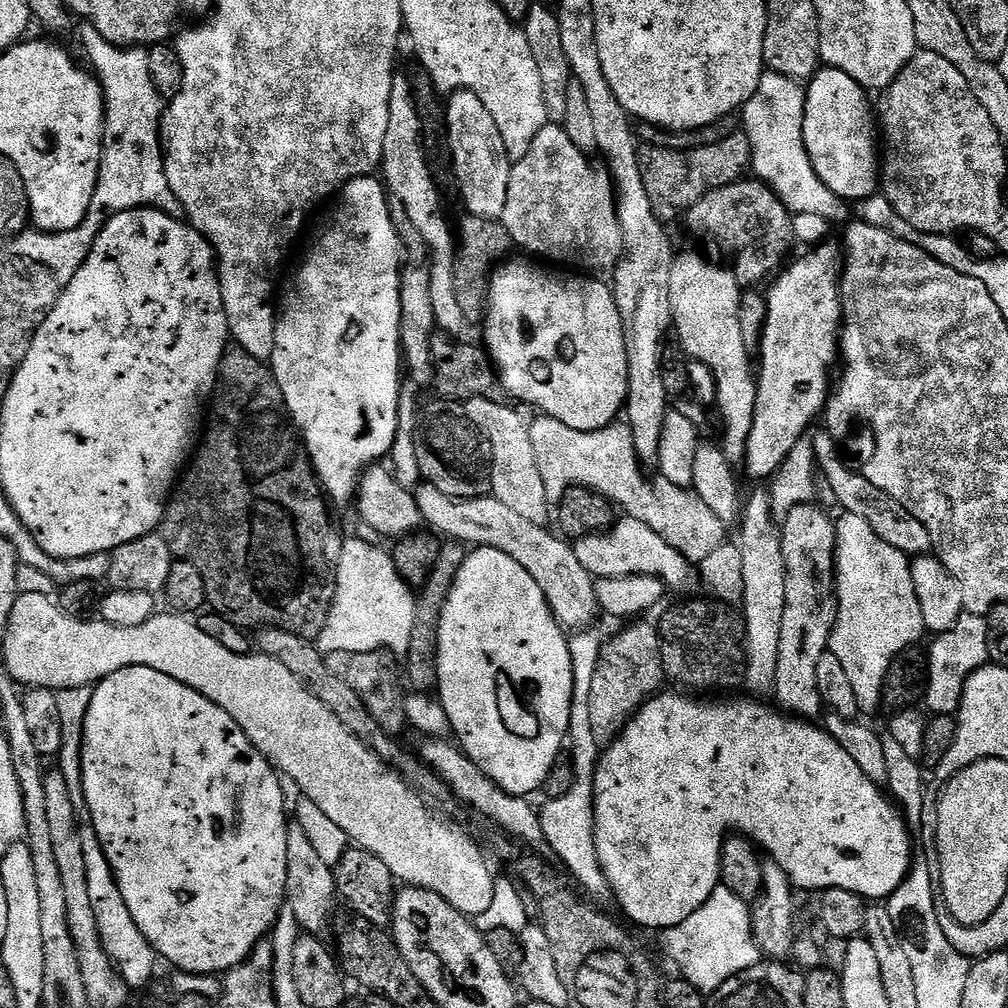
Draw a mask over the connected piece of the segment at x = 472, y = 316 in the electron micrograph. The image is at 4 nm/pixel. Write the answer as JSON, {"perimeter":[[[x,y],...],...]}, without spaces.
{"perimeter":[[[465,215],[463,219],[460,228],[458,224],[456,261],[453,266],[454,294],[458,298],[458,306],[466,314],[466,318],[473,326],[476,326],[486,316],[488,285],[494,266],[499,265],[509,255],[508,251],[513,251],[514,245],[510,234],[500,220],[486,220],[469,215]]]}

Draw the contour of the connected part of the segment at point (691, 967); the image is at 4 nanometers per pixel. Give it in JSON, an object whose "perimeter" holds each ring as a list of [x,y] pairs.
{"perimeter":[[[723,886],[714,889],[710,898],[706,898],[706,902],[698,906],[698,910],[690,914],[690,918],[686,918],[678,926],[667,929],[663,936],[664,948],[668,951],[669,958],[676,963],[677,970],[680,971],[677,973],[683,979],[689,980],[699,992],[705,994],[717,992],[732,976],[761,963],[762,960],[760,948],[752,937],[752,914],[749,905],[742,898],[738,898],[738,894],[734,894],[729,888]]]}

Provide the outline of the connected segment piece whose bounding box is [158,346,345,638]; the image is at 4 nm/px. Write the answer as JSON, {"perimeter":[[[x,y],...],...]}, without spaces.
{"perimeter":[[[232,346],[225,351],[220,360],[220,374],[216,378],[216,390],[210,400],[210,411],[206,416],[206,427],[202,432],[202,439],[179,481],[178,487],[171,493],[164,510],[164,519],[160,521],[159,534],[164,536],[166,544],[172,551],[176,560],[190,562],[190,566],[198,569],[202,574],[202,582],[206,582],[208,604],[216,607],[228,620],[241,624],[244,628],[277,628],[286,630],[305,638],[319,636],[332,608],[332,594],[334,591],[334,569],[338,558],[342,554],[345,537],[328,521],[324,513],[325,497],[318,483],[316,472],[312,468],[312,460],[292,423],[288,409],[284,406],[284,395],[276,381],[276,375],[265,361],[246,354],[246,350]]]}

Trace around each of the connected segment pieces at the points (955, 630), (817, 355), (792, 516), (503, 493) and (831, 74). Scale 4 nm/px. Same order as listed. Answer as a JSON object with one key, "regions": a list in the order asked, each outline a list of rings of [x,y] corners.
{"regions":[[[[961,613],[958,622],[950,630],[939,633],[933,640],[935,642],[926,654],[928,674],[922,702],[931,715],[955,715],[960,709],[961,696],[969,674],[976,672],[989,661],[987,619]]],[[[825,242],[805,251],[808,253],[801,260],[794,261],[792,265],[789,263],[771,281],[772,289],[766,292],[768,312],[764,315],[764,327],[758,341],[760,364],[758,360],[756,409],[754,422],[750,426],[750,438],[746,442],[746,454],[742,461],[743,467],[748,467],[749,474],[756,480],[767,481],[775,477],[784,465],[790,450],[794,450],[798,441],[805,439],[807,432],[804,431],[811,426],[812,419],[825,411],[830,395],[828,368],[834,367],[835,364],[837,367],[838,337],[842,331],[840,303],[842,248],[839,243],[836,244]]],[[[815,503],[794,506],[782,518],[780,537],[786,566],[786,610],[782,610],[782,630],[778,634],[778,662],[776,663],[775,703],[785,713],[796,718],[816,718],[822,712],[818,690],[818,662],[829,651],[832,631],[836,625],[836,521],[827,516]]],[[[475,396],[473,400],[464,404],[464,413],[474,422],[474,426],[484,435],[492,451],[492,491],[498,502],[510,506],[510,510],[515,510],[522,518],[528,518],[535,524],[544,524],[549,519],[550,501],[546,494],[546,488],[542,486],[542,476],[538,474],[538,462],[534,458],[534,445],[530,442],[529,421],[523,420],[514,409],[508,408],[507,403],[499,404],[493,400],[487,400],[481,396]]],[[[823,67],[807,85],[806,110],[803,114],[803,140],[807,153],[811,156],[811,164],[822,183],[835,195],[848,202],[859,202],[875,195],[879,185],[880,158],[878,142],[874,140],[876,120],[874,110],[868,104],[867,93],[860,84],[837,68]]]]}

